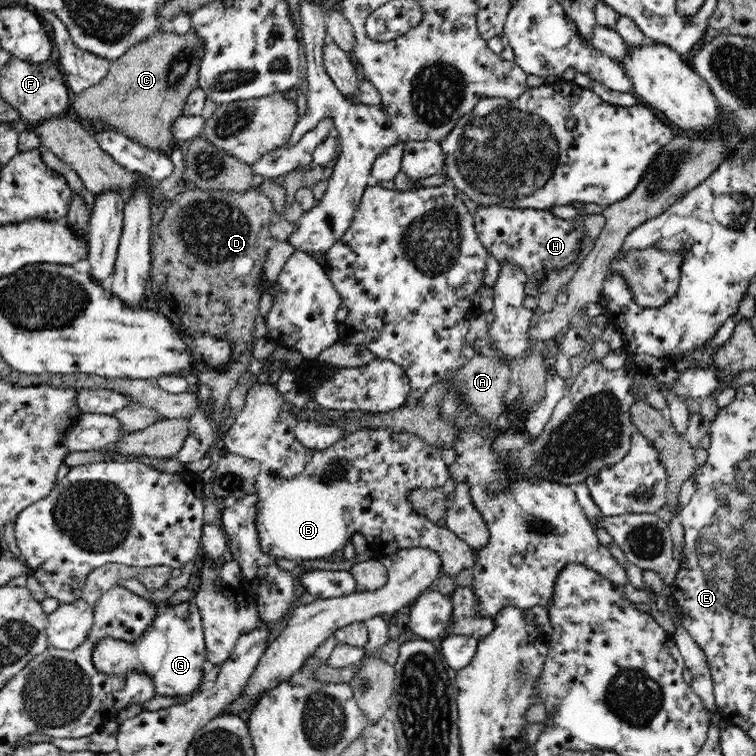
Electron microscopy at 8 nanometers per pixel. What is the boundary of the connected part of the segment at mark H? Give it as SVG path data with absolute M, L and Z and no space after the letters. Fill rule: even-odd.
M492 203L478 205L473 217L478 239L489 255L494 255L500 264L512 262L520 267L527 279L538 274L546 278L546 272L560 270L568 264L581 261L588 252L580 250L583 234L576 232L569 220L556 217L548 209L504 208Z

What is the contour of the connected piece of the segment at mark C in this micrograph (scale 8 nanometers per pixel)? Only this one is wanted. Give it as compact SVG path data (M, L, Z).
M171 27L142 41L112 60L107 75L98 84L76 95L70 113L89 118L99 128L112 128L144 148L169 154L178 145L170 128L183 114L192 89L199 87L204 43L193 28L186 34L176 34Z

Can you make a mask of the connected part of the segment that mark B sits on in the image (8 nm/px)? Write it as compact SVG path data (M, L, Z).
M256 384L254 388L248 390L244 406L241 411L236 414L236 418L230 428L224 433L223 442L228 452L234 453L240 456L245 456L249 459L256 459L260 463L261 471L257 476L255 487L258 502L256 504L256 527L258 530L258 541L260 541L260 549L268 555L275 556L277 558L287 558L288 560L318 560L319 558L327 559L336 551L343 550L344 546L351 542L352 536L356 532L360 532L366 540L366 544L370 551L376 556L389 555L392 552L396 552L404 548L416 548L418 546L422 548L429 548L438 554L443 567L443 572L450 576L456 576L462 569L470 568L474 566L477 559L477 550L468 546L459 536L452 533L447 529L440 529L436 523L420 513L417 513L412 509L412 503L408 501L408 496L415 491L431 491L438 486L444 486L446 480L449 477L449 466L444 463L442 459L442 453L440 449L428 445L426 441L420 437L412 435L412 433L406 432L392 432L392 429L388 427L378 427L377 429L358 429L351 432L349 435L337 440L324 450L317 451L311 448L306 448L302 445L298 439L294 430L296 428L298 418L301 418L301 413L294 412L294 406L288 402L284 403L280 393L275 386L268 386L265 384Z

